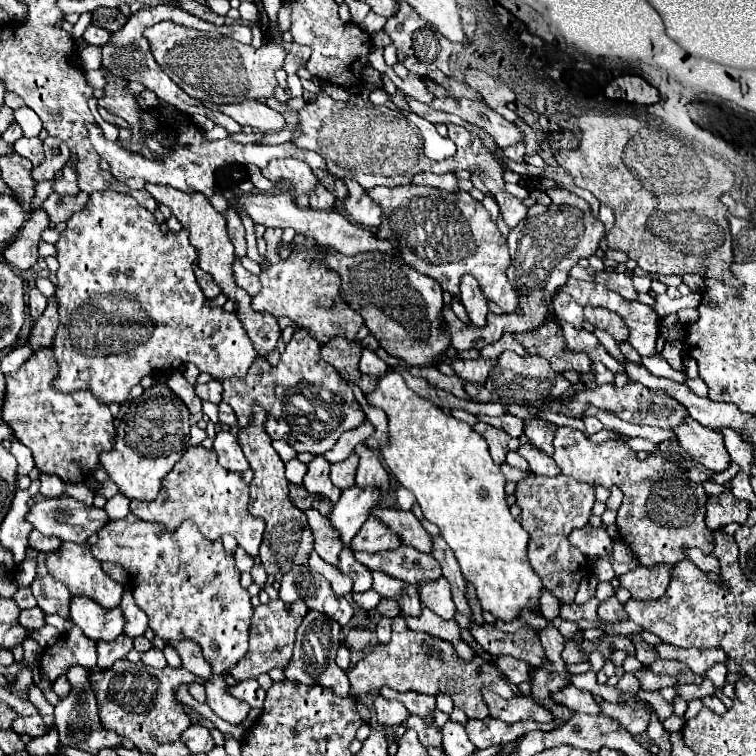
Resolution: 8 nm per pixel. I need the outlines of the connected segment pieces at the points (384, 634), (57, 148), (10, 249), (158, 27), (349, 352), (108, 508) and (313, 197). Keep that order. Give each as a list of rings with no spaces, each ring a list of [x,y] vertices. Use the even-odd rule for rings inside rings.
[[[382,617],[380,623],[376,625],[376,639],[378,643],[384,643],[386,639],[390,639],[390,619]]]
[[[46,137],[44,139],[44,161],[40,165],[32,167],[32,179],[36,183],[46,181],[46,179],[54,179],[56,171],[60,171],[68,159],[70,159],[68,147],[60,139]]]
[[[42,209],[32,211],[30,219],[24,223],[24,227],[18,231],[16,239],[4,249],[6,263],[14,265],[20,271],[30,269],[38,259],[38,243],[40,233],[50,225],[48,215]]]
[[[160,21],[148,27],[146,39],[150,41],[158,65],[178,87],[198,101],[212,101],[218,105],[272,97],[274,87],[278,85],[274,71],[282,67],[286,57],[286,49],[276,43],[266,43],[256,49],[222,33],[198,31],[174,21]]]
[[[368,335],[366,339],[354,339],[352,343],[346,337],[334,337],[322,345],[322,361],[334,365],[342,379],[354,381],[366,393],[376,387],[374,377],[358,371],[358,359],[362,355],[362,349],[368,347],[378,347],[378,341],[372,335]]]
[[[118,493],[118,495],[114,495],[112,499],[106,501],[104,511],[106,511],[106,515],[110,519],[122,519],[122,517],[126,517],[130,513],[130,499]]]
[[[320,183],[314,187],[314,191],[310,191],[308,197],[314,209],[330,209],[334,205],[334,195],[328,189],[324,189]]]

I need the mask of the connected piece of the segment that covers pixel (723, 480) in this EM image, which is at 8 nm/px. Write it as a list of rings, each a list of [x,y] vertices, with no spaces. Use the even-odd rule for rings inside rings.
[[[732,462],[728,469],[722,472],[714,473],[711,477],[709,477],[709,480],[721,485],[725,485],[727,482],[730,482],[734,478],[739,470],[740,467],[736,463]]]

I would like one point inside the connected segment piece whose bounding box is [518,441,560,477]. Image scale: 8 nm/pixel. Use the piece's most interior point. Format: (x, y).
(539, 463)

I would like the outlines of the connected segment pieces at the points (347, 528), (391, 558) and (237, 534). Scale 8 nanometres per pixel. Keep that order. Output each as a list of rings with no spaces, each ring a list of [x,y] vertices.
[[[350,487],[342,491],[340,501],[334,505],[328,519],[334,531],[338,531],[338,537],[344,547],[350,545],[352,537],[358,533],[358,529],[366,521],[370,507],[374,505],[380,505],[376,491],[360,489],[360,487]]]
[[[400,545],[398,549],[386,549],[378,553],[354,553],[354,557],[368,569],[380,569],[386,575],[402,579],[410,585],[422,585],[442,577],[438,561],[432,555],[408,545]]]
[[[202,445],[190,447],[182,459],[174,465],[170,475],[166,477],[166,483],[154,501],[131,500],[131,511],[140,519],[148,523],[160,523],[166,527],[166,531],[174,533],[178,527],[192,519],[194,525],[200,529],[200,533],[208,541],[220,539],[224,533],[232,535],[238,545],[250,555],[258,557],[258,547],[262,543],[264,523],[262,519],[256,519],[248,513],[248,485],[252,479],[252,471],[244,473],[232,473],[226,471],[218,459],[214,449],[204,449]]]

